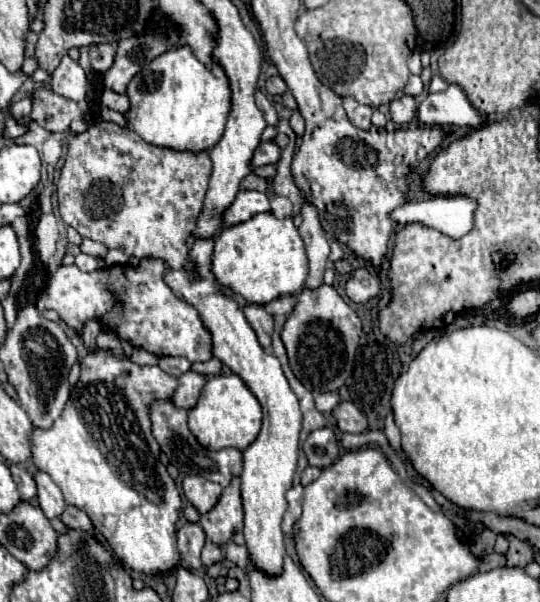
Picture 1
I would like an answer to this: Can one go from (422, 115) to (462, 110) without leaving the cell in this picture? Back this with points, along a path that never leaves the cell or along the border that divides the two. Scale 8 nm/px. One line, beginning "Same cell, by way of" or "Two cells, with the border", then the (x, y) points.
Same cell, by way of (442, 115)

